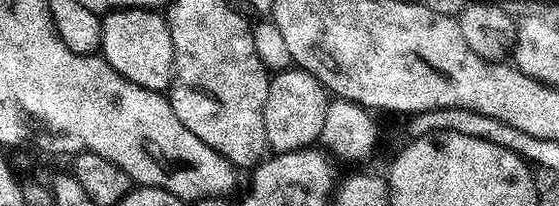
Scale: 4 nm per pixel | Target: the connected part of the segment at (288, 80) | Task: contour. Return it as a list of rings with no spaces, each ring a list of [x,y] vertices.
[[[294,66],[270,77],[264,106],[265,141],[276,155],[312,147],[321,137],[331,96],[316,76]]]

